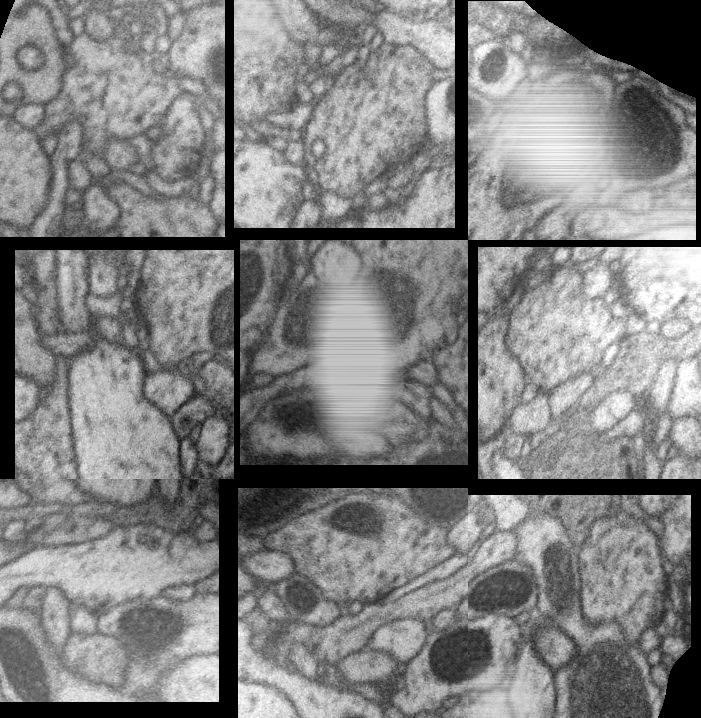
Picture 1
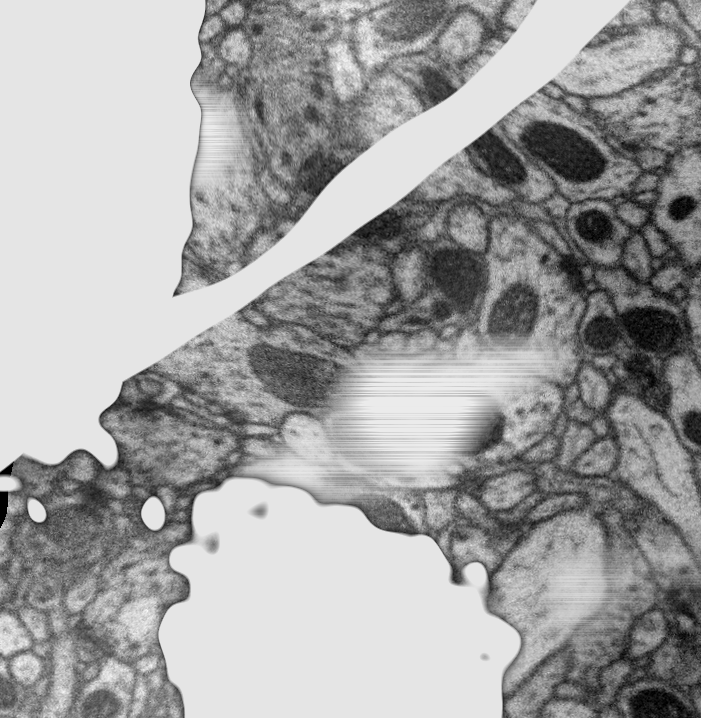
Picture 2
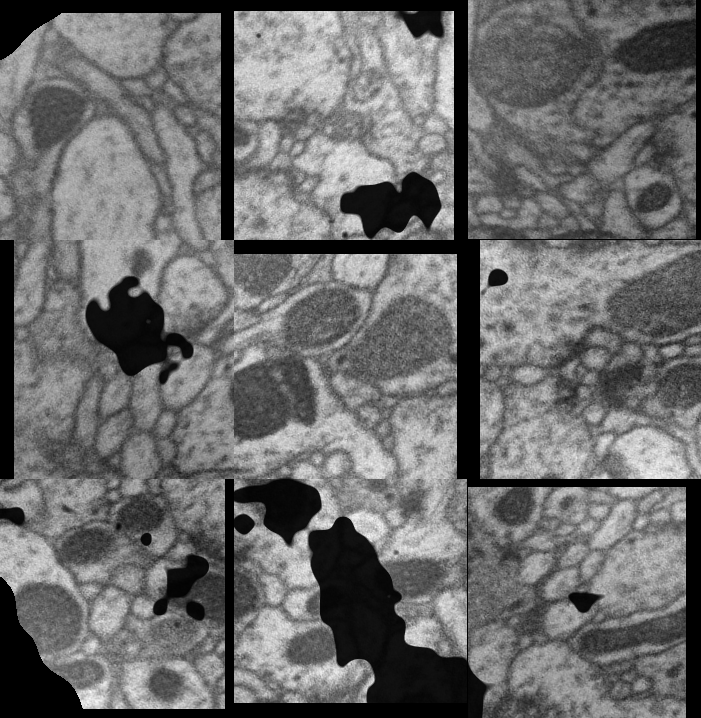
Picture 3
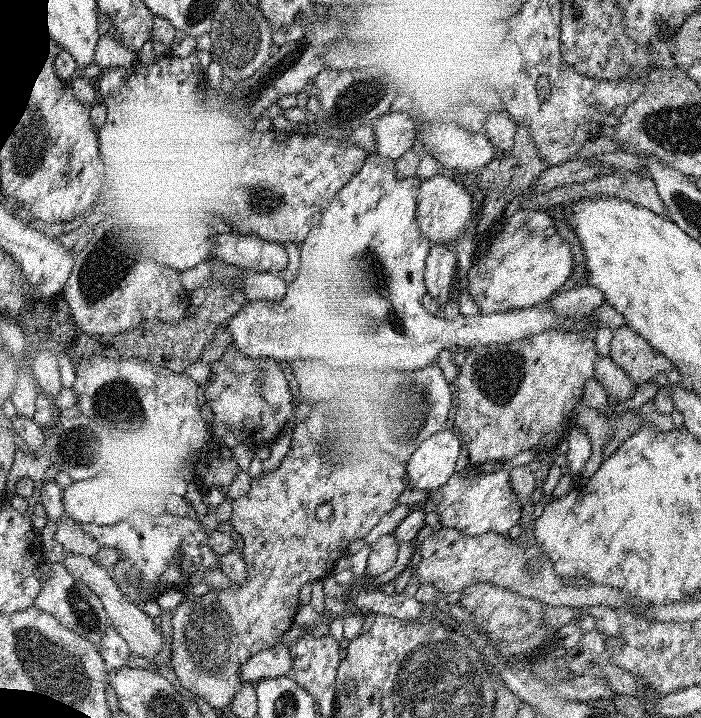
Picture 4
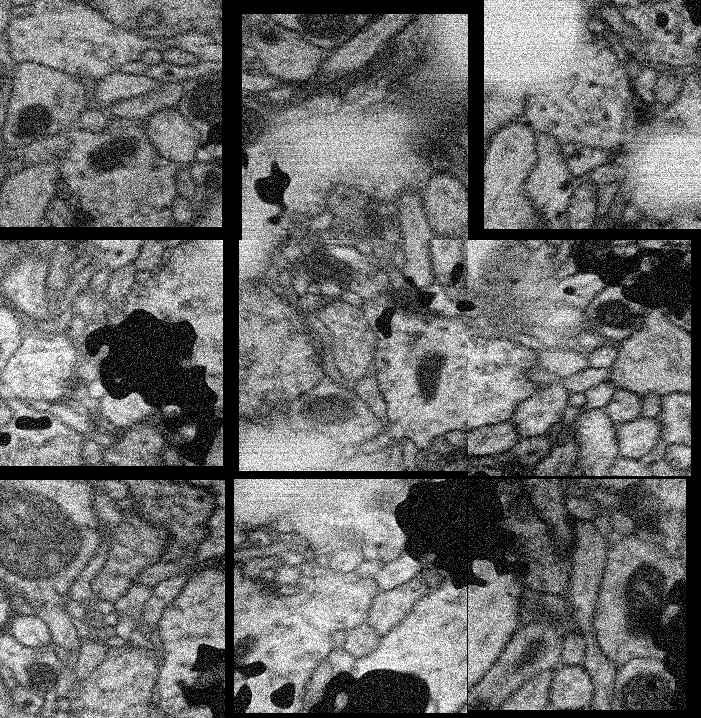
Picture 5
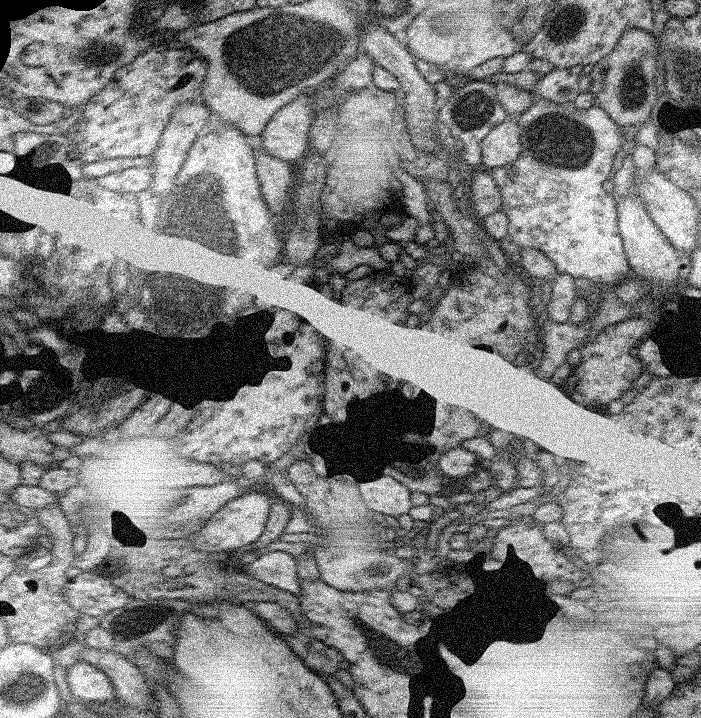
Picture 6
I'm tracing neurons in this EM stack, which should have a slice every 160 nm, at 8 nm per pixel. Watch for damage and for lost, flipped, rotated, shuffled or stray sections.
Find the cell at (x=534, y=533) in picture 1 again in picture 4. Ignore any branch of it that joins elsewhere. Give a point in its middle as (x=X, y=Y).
(x=51, y=157)

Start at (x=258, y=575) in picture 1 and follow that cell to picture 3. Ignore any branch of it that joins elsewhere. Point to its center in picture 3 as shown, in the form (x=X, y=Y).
(x=138, y=462)

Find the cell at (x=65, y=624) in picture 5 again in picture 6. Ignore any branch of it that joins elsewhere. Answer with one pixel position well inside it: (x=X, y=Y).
(x=633, y=509)

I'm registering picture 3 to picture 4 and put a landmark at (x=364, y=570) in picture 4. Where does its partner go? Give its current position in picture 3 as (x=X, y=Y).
(x=478, y=198)

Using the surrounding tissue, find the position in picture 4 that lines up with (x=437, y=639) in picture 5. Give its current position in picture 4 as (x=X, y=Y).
(x=676, y=314)

